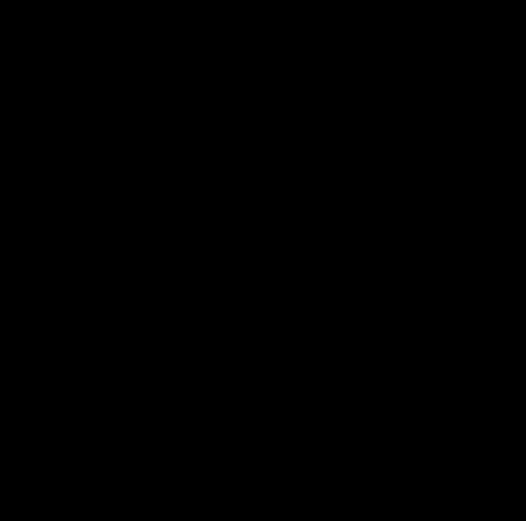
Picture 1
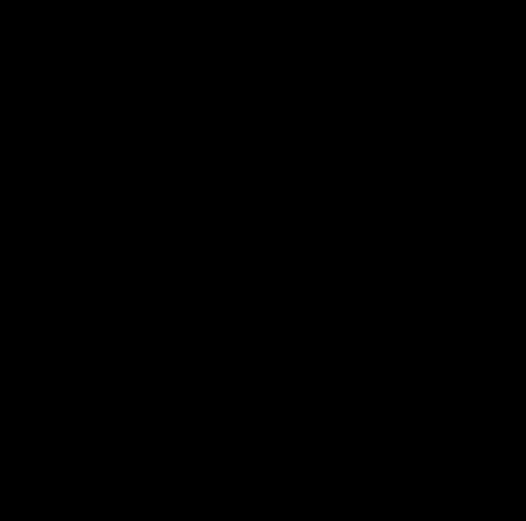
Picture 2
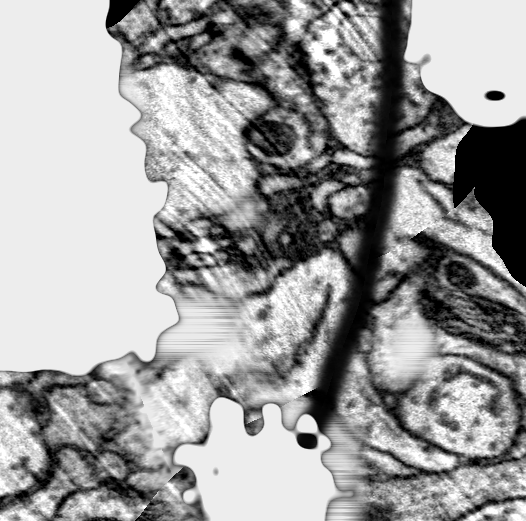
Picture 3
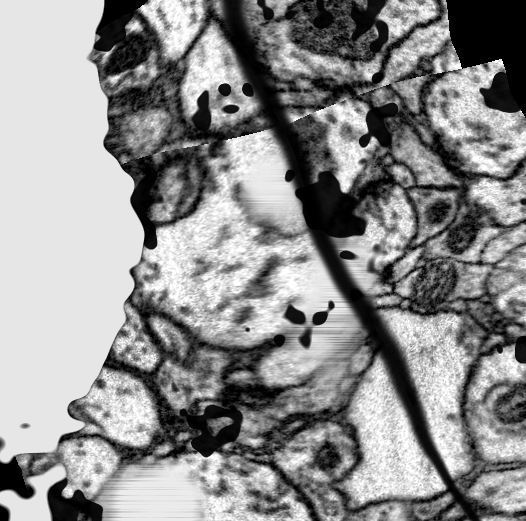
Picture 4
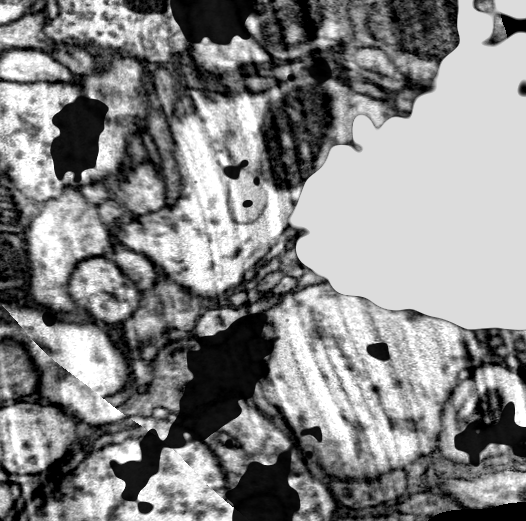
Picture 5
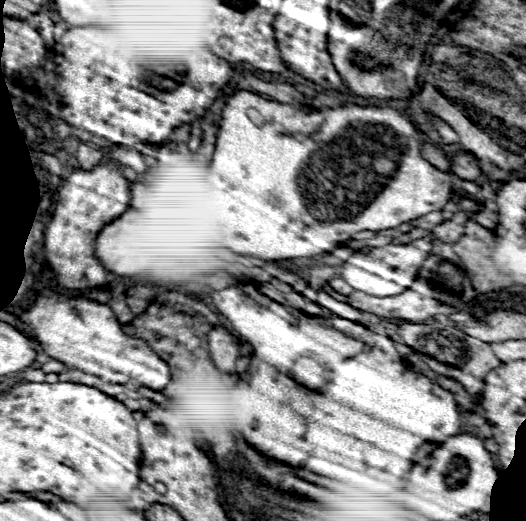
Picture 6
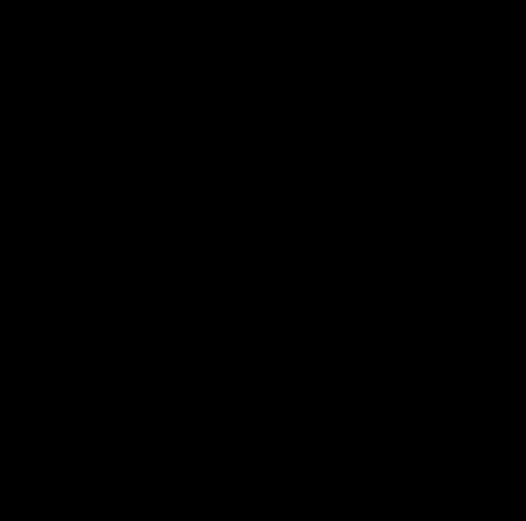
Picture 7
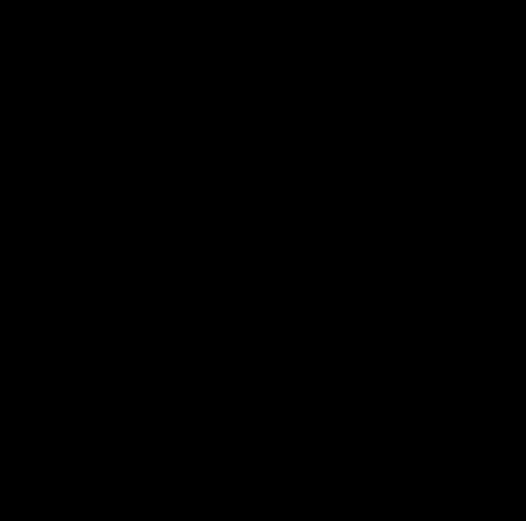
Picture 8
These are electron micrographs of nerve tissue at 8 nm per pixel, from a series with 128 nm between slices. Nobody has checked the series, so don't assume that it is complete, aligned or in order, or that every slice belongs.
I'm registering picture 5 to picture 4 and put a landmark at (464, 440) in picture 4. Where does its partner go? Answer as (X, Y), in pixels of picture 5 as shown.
(417, 441)

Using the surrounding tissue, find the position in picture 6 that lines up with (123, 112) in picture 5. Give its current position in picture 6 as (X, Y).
(176, 86)

